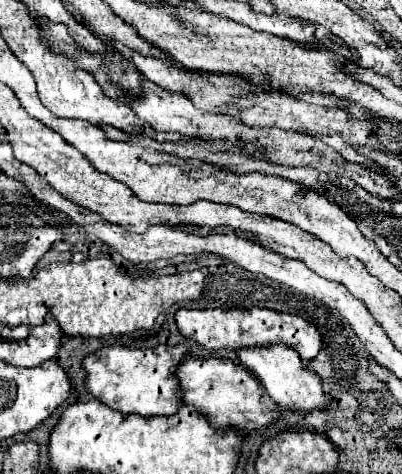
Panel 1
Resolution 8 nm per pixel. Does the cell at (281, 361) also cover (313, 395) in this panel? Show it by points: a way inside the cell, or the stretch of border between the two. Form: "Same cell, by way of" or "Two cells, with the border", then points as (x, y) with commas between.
Same cell, by way of (302, 377)

